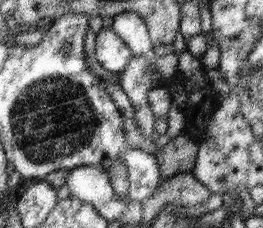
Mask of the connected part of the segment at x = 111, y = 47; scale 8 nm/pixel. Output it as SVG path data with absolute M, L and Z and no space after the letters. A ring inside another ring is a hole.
M110 27L102 28L96 36L95 58L106 71L120 73L134 57L131 48Z

